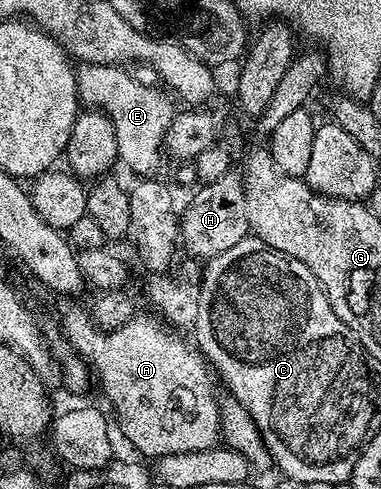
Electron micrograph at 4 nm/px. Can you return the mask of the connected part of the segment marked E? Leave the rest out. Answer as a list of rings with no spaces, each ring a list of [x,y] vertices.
[[[81,64],[75,70],[76,96],[79,104],[105,113],[110,119],[112,130],[118,141],[118,161],[136,173],[152,173],[160,161],[164,149],[164,136],[174,116],[157,90],[143,86],[131,78],[129,70],[119,65]]]

